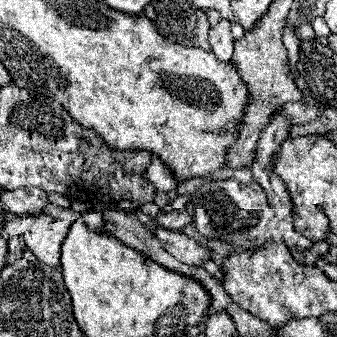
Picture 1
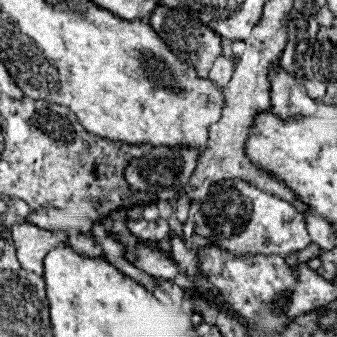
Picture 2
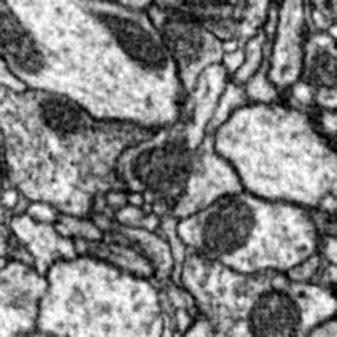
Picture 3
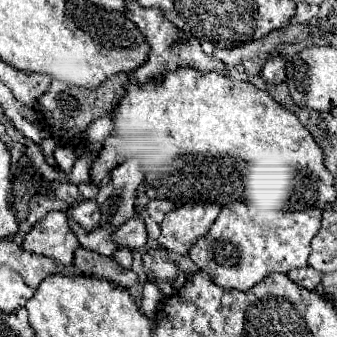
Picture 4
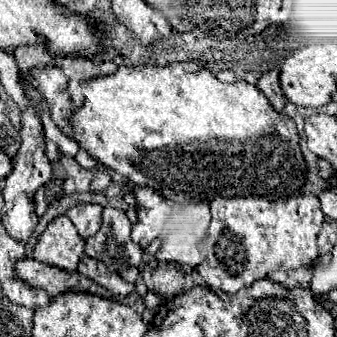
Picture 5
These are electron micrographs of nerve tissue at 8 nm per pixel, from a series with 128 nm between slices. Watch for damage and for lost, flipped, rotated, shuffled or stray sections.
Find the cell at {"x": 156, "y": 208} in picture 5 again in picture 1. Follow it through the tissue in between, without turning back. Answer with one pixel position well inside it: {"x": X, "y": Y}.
{"x": 21, "y": 202}

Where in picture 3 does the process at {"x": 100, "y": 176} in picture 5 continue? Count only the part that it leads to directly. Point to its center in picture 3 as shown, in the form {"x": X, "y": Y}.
{"x": 195, "y": 48}

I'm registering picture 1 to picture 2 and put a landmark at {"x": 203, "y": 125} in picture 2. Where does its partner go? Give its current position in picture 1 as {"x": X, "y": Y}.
{"x": 193, "y": 119}

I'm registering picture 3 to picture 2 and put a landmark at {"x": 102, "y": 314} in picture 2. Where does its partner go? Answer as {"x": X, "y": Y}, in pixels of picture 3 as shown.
{"x": 103, "y": 306}

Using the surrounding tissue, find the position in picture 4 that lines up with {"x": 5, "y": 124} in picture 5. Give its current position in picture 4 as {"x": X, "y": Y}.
{"x": 1, "y": 119}

